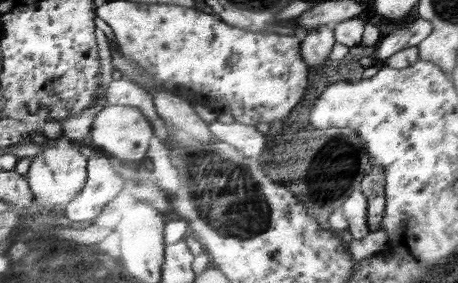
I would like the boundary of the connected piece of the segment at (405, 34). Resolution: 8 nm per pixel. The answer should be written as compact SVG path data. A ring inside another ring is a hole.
M421 18L395 22L393 29L378 42L374 65L382 65L390 56L402 51L408 46L417 46L422 39L432 32L433 26L428 20Z

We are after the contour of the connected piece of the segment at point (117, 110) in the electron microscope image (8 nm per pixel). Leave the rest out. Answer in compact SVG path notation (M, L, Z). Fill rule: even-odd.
M104 106L95 116L90 135L92 135L93 147L111 157L113 163L131 166L133 162L142 160L148 153L153 138L153 126L138 107Z

